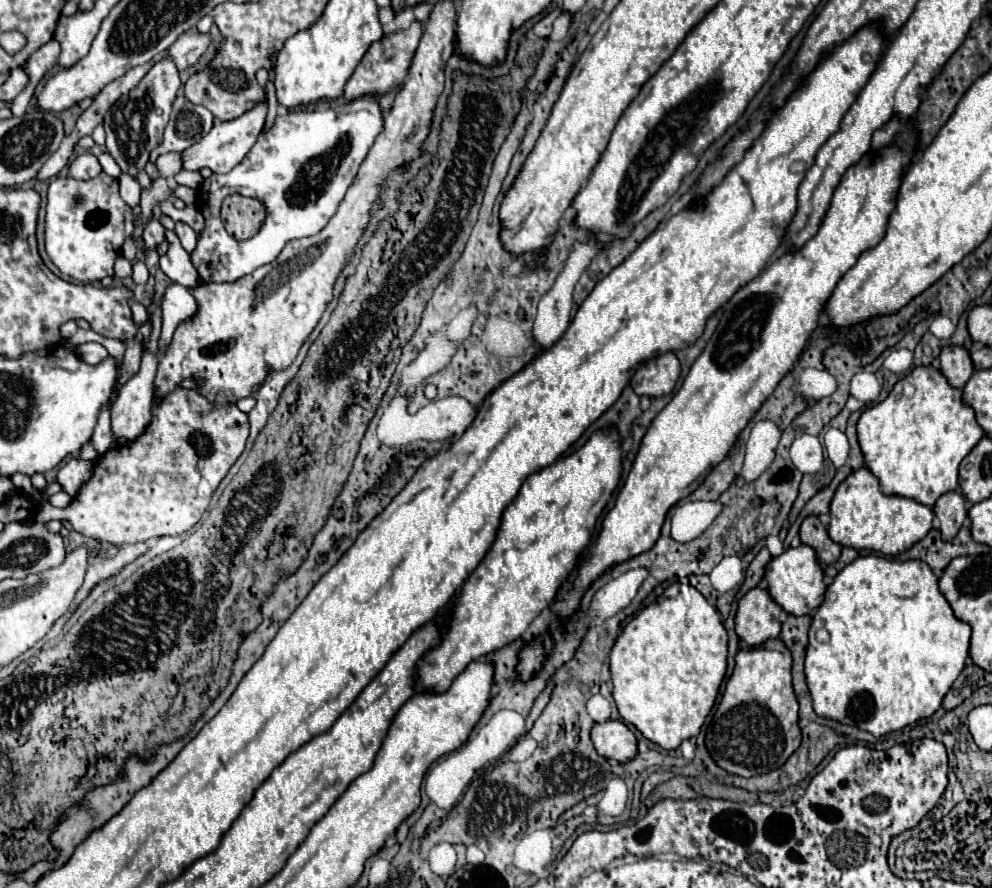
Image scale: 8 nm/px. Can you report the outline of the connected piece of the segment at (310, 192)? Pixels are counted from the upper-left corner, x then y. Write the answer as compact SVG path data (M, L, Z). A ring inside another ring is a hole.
M366 94L352 102L334 104L330 108L326 106L310 112L280 112L274 120L274 126L260 132L256 144L238 166L234 166L228 174L212 174L204 180L198 190L198 200L202 202L200 208L206 214L206 226L198 236L196 250L192 252L192 264L196 266L202 282L234 282L254 272L256 268L274 262L290 240L314 236L328 224L328 220L336 214L338 204L344 200L344 194L352 184L368 150L384 130L384 112L378 100L380 98L376 94ZM228 194L250 196L264 206L266 216L262 220L262 226L248 240L234 240L220 220L220 204Z

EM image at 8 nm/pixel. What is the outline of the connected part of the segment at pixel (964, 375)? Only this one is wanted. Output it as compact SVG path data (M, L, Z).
M946 346L940 352L940 370L948 382L952 382L952 386L962 388L974 374L970 352L964 346Z

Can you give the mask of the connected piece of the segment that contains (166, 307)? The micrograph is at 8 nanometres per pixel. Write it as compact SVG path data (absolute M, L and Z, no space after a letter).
M170 284L162 298L162 314L164 314L162 336L160 336L162 354L166 354L166 350L172 342L172 334L174 334L176 326L180 322L184 322L186 318L194 316L194 312L196 312L196 300L192 298L192 294L180 284Z

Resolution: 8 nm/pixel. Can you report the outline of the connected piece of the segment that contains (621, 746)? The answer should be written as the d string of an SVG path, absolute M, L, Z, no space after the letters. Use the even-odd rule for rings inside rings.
M608 720L608 722L596 724L592 728L592 742L600 756L618 760L620 764L636 758L638 754L636 736L624 722Z

